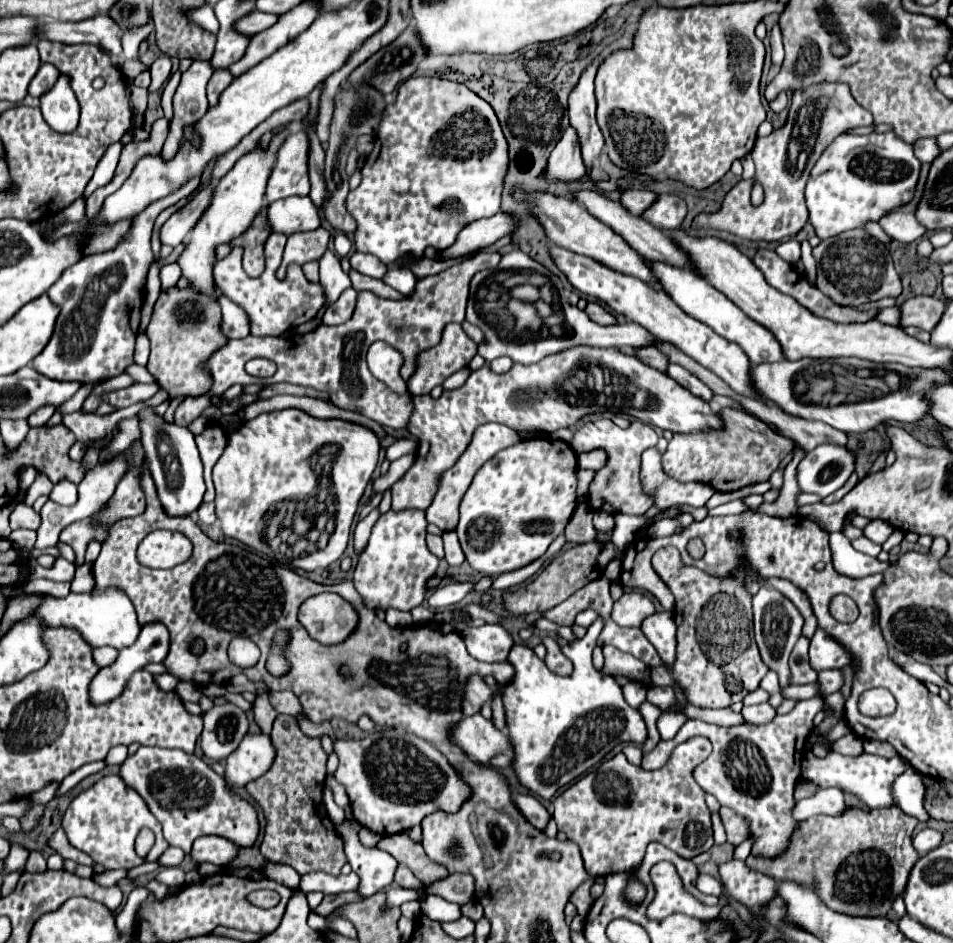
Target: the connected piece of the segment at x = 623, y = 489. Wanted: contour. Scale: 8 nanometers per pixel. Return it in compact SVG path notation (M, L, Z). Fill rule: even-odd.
M600 418L600 420L584 424L580 430L574 432L574 438L570 440L570 446L574 448L574 452L588 452L594 448L604 448L608 452L608 464L596 472L596 478L590 484L588 504L592 510L604 510L610 514L622 512L630 516L642 516L652 506L650 496L642 492L638 472L640 472L640 454L646 448L656 446L656 442L658 442L658 434L652 430L652 426L640 420L632 420L632 424L624 430L616 426L612 420Z

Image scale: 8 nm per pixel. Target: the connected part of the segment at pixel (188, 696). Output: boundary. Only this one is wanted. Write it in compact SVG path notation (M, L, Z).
M180 682L176 686L176 694L180 694L182 700L190 700L194 704L200 704L200 698L204 696L202 690L196 684L186 684L186 682Z

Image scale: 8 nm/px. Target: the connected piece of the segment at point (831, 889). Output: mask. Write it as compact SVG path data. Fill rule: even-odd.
M848 806L838 816L812 816L804 820L792 836L790 848L774 858L746 858L746 866L774 880L798 880L818 892L820 900L834 912L848 916L888 916L894 896L902 896L908 884L910 868L918 860L910 834L918 818L904 814L898 806L882 812Z

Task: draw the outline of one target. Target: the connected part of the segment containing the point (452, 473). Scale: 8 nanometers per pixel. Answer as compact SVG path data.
M494 422L478 426L476 432L474 432L474 438L470 442L470 446L466 448L466 452L456 460L456 464L450 470L444 472L442 482L440 482L440 488L438 488L438 494L434 496L434 504L426 510L426 520L430 524L436 524L442 530L454 530L458 526L458 504L462 502L462 494L466 494L466 488L470 488L470 484L474 480L474 474L494 454L498 454L500 450L504 450L504 448L516 444L516 442L520 442L520 438L518 438L518 434L512 428L506 428L506 426L494 424Z

